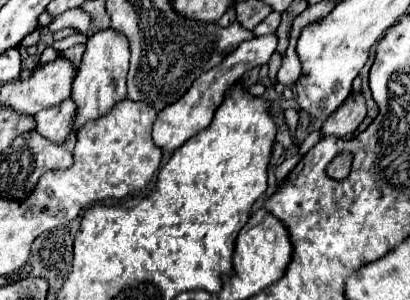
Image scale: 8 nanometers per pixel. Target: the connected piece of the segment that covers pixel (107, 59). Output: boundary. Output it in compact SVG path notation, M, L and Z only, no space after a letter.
M99 30L87 40L87 50L83 54L81 68L73 80L73 92L71 98L77 104L71 136L77 134L77 130L89 122L97 120L103 114L107 114L115 104L127 98L127 70L129 70L129 44L125 36L121 36L117 30Z

